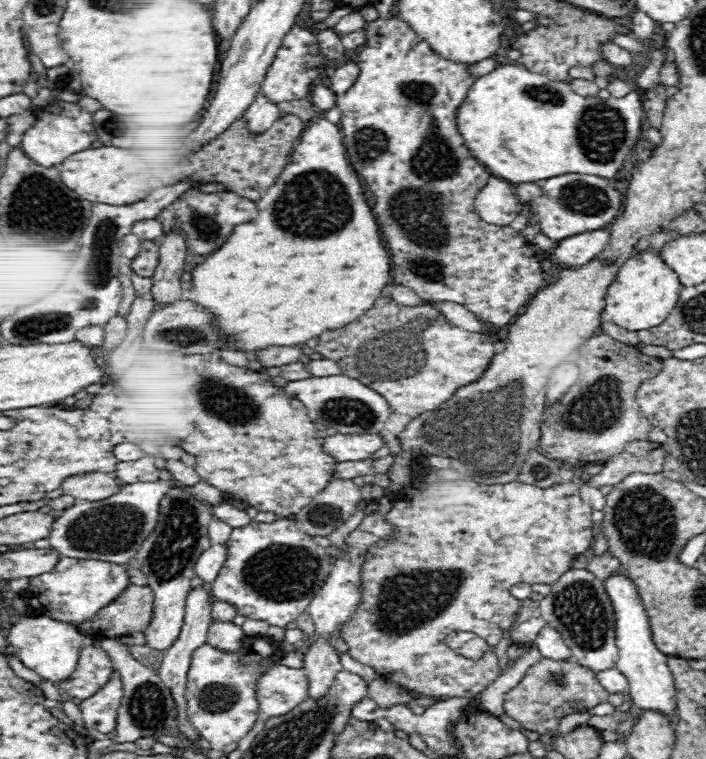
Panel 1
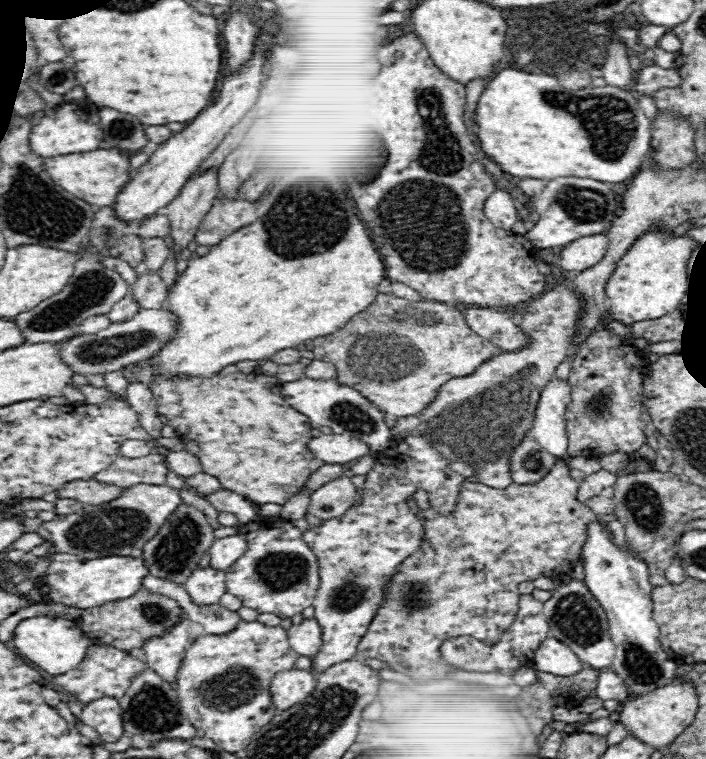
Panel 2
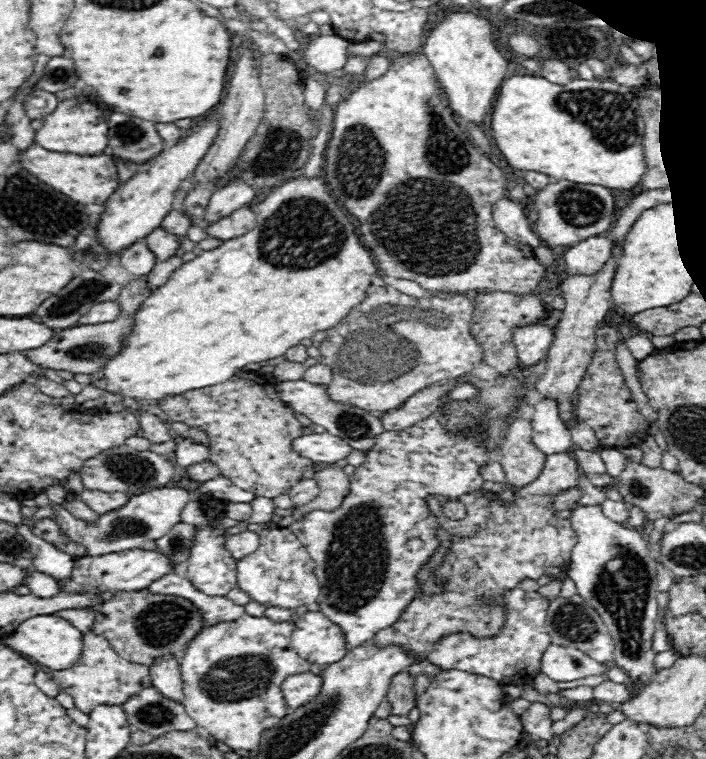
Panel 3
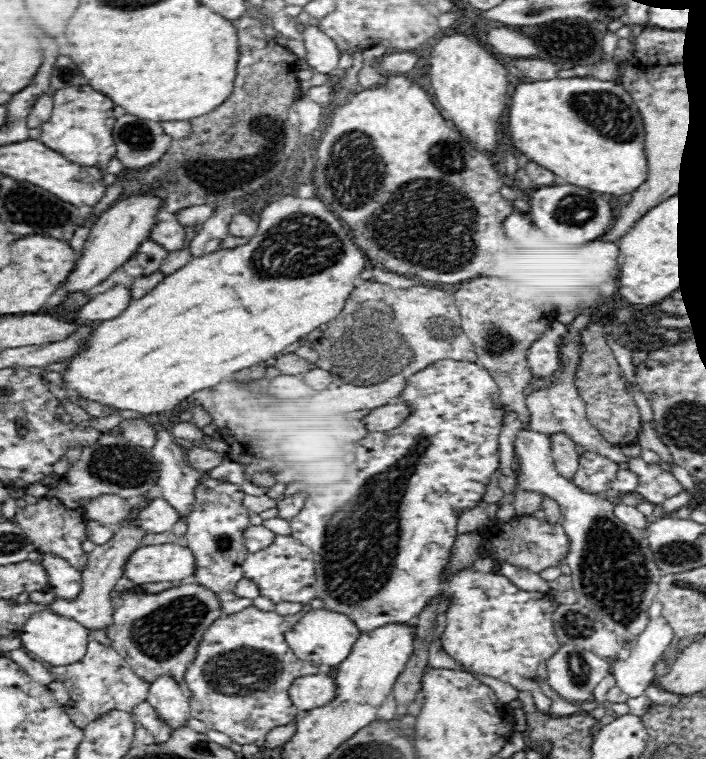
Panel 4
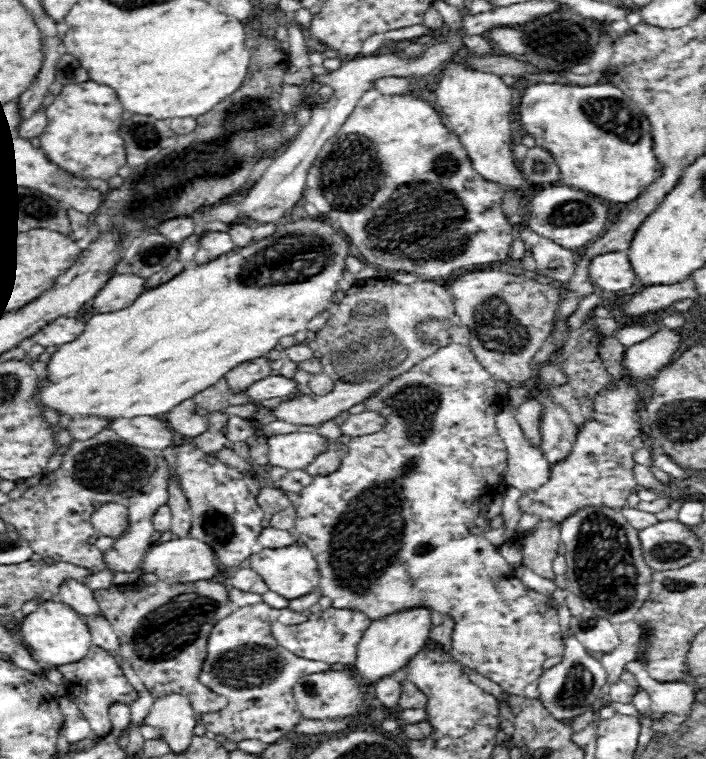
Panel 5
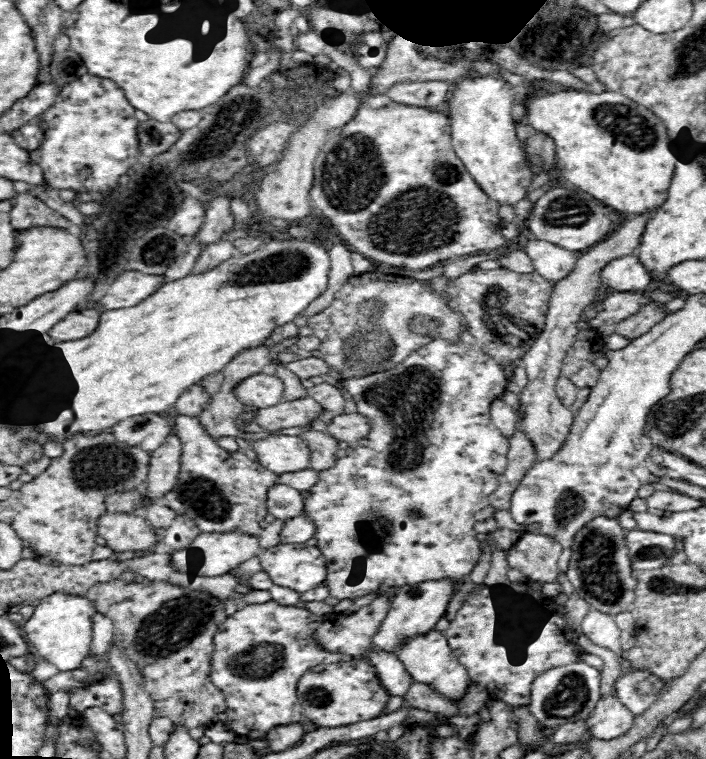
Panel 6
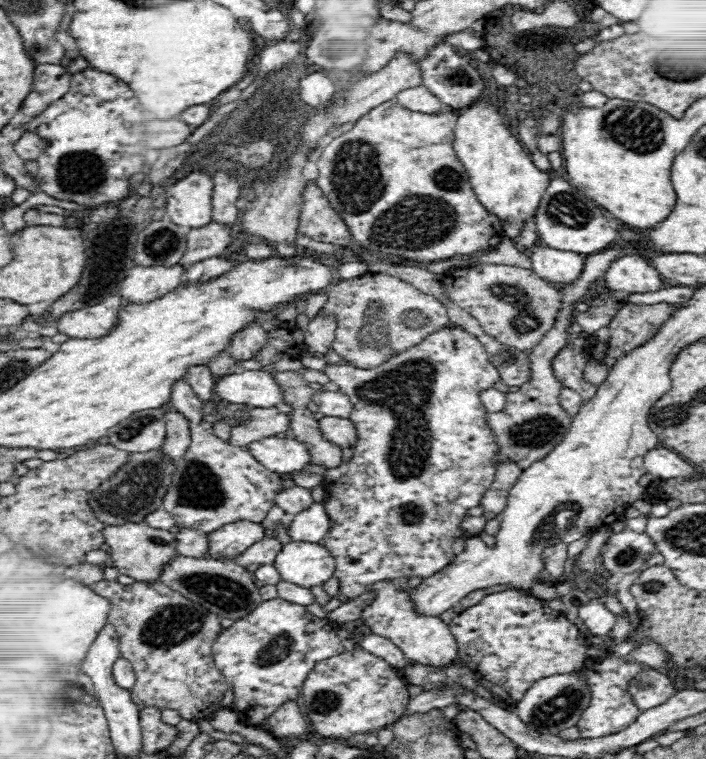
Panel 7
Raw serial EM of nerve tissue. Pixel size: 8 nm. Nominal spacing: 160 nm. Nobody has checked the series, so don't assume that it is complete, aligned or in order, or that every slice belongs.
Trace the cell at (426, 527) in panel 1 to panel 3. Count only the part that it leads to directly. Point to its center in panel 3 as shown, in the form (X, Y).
(496, 546)

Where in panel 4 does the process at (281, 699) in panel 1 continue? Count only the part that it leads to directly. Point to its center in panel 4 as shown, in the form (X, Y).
(309, 693)

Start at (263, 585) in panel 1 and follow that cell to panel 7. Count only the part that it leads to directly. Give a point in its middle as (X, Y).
(302, 563)

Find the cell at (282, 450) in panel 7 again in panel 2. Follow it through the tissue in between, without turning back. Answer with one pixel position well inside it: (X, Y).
(335, 449)

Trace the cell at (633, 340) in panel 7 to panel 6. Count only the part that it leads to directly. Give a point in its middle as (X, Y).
(632, 327)

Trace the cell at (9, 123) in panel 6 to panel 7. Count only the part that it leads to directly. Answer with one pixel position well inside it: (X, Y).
(51, 81)

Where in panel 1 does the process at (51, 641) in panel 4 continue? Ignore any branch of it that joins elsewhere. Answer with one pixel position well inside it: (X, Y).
(51, 647)

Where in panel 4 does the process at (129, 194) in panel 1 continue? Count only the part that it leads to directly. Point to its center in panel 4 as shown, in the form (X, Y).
(32, 161)

